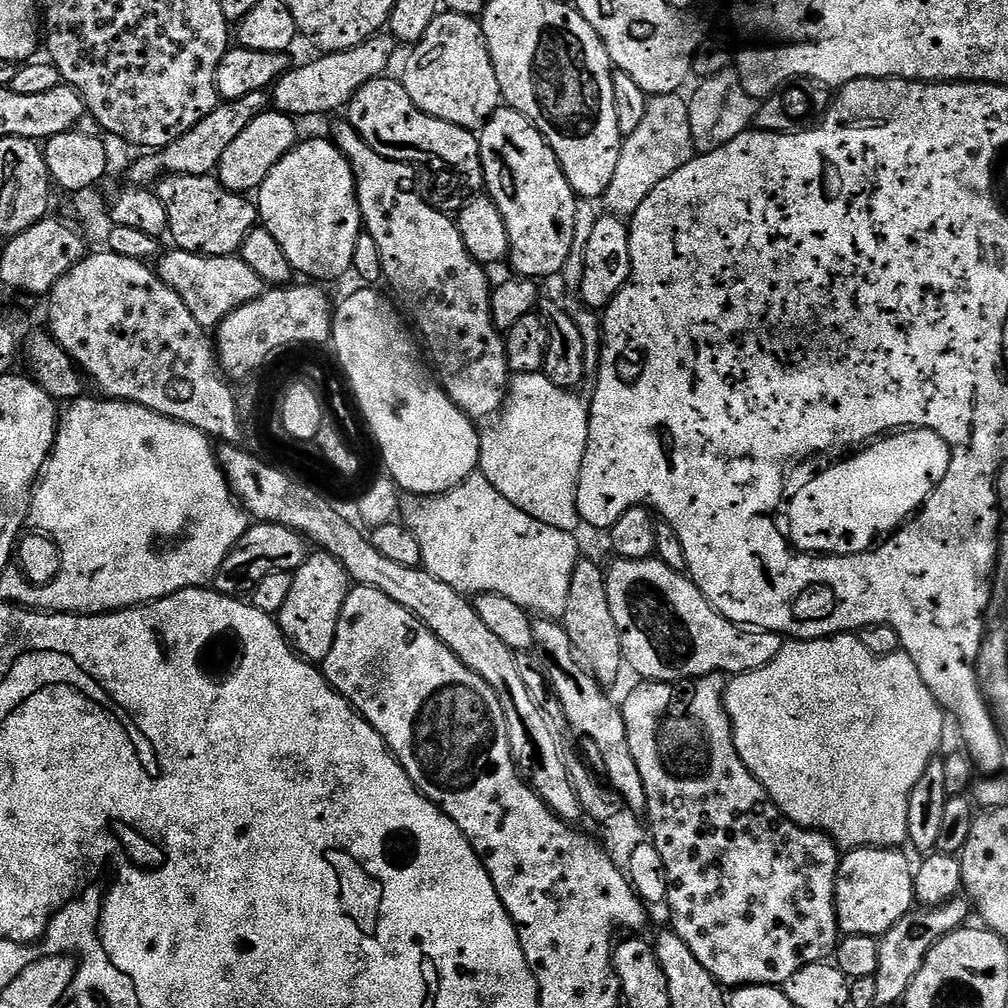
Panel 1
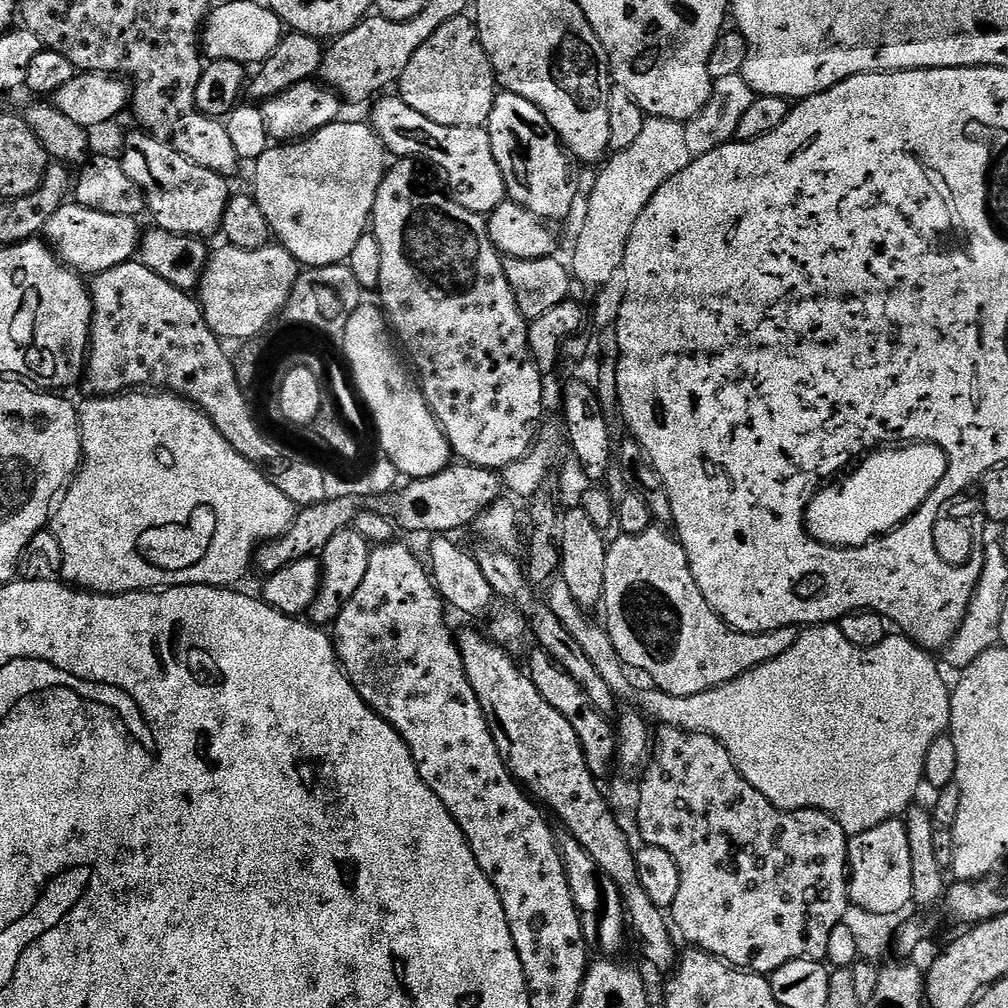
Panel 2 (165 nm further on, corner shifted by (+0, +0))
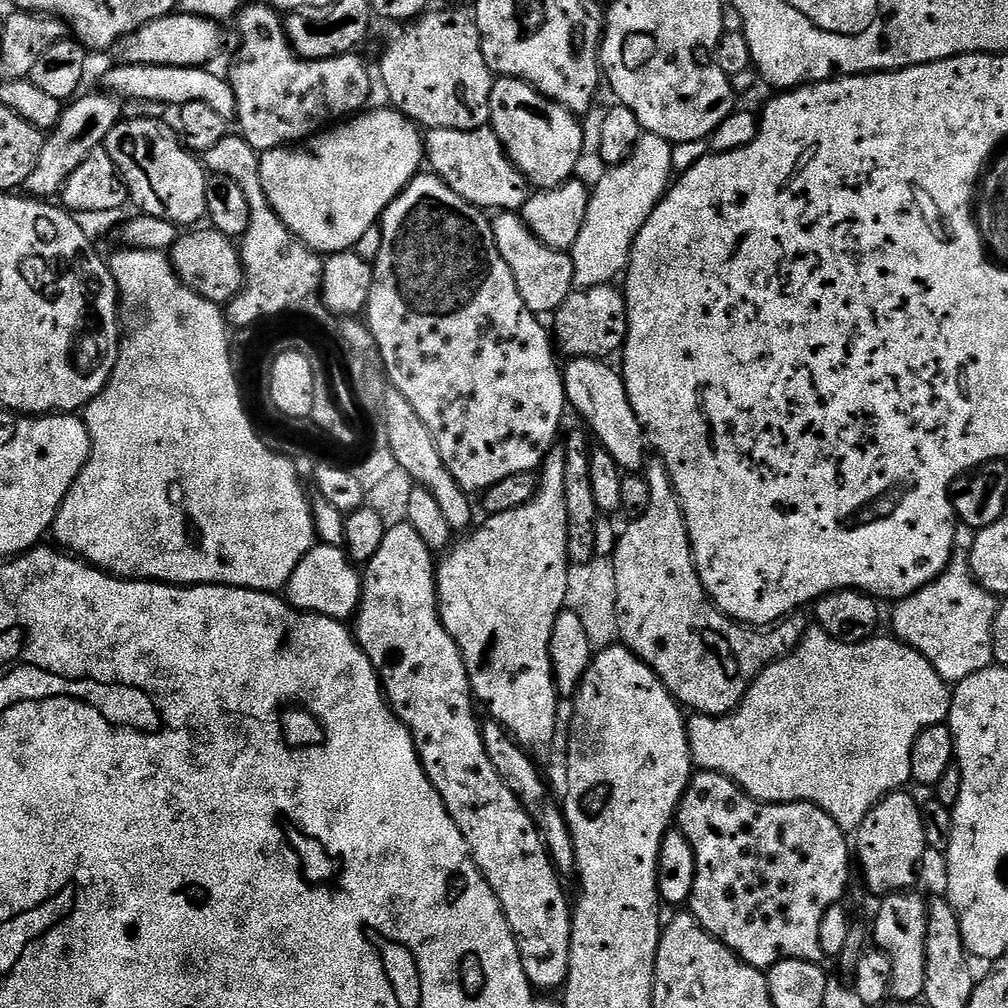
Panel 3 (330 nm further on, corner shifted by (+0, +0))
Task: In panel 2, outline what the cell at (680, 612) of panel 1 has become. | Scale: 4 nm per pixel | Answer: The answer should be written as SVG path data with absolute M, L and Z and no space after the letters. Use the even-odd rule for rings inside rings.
M653 526L642 534L620 534L617 537L616 541L608 544L606 554L602 601L602 609L608 615L606 631L623 663L629 669L645 672L652 679L649 681L666 694L702 694L778 658L778 654L786 654L786 650L794 646L798 635L796 628L779 628L773 632L738 632L731 628L712 609L710 602L702 598L702 590L698 582L694 582L694 574L688 565L686 550L667 527Z

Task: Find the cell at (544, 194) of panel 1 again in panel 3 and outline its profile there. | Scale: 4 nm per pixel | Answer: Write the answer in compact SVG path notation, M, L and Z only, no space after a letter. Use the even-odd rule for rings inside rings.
M500 78L493 83L490 110L492 131L502 142L512 164L527 178L533 189L556 188L577 175L576 167L585 155L583 123L577 113L548 100L525 80L511 78Z

